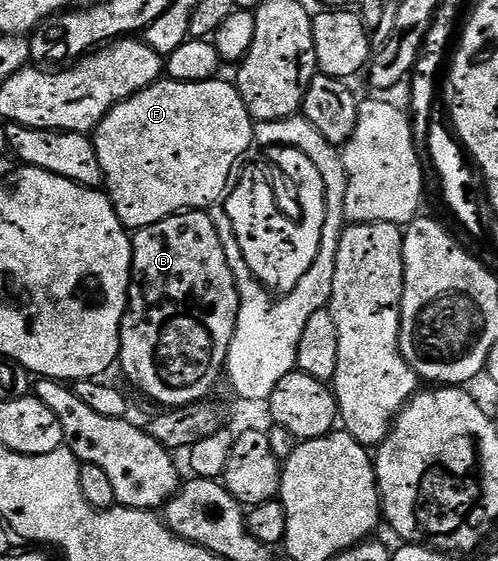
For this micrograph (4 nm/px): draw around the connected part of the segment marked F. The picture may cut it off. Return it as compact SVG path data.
M158 81L113 106L96 126L94 141L98 164L102 164L104 173L103 189L120 222L129 231L158 224L158 220L166 220L183 210L207 211L229 193L232 169L248 149L253 149L254 119L235 85L220 81Z

